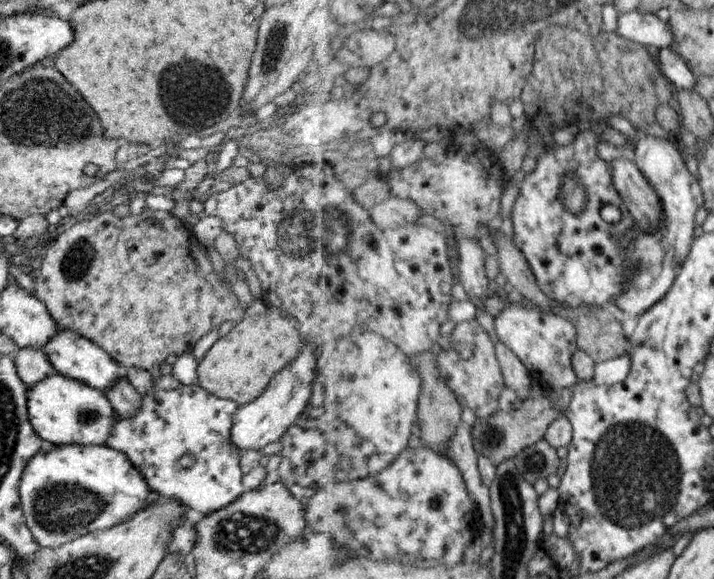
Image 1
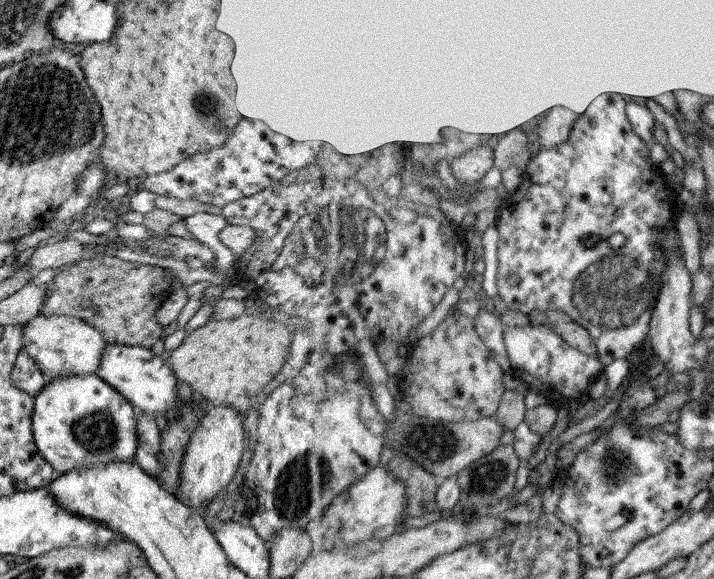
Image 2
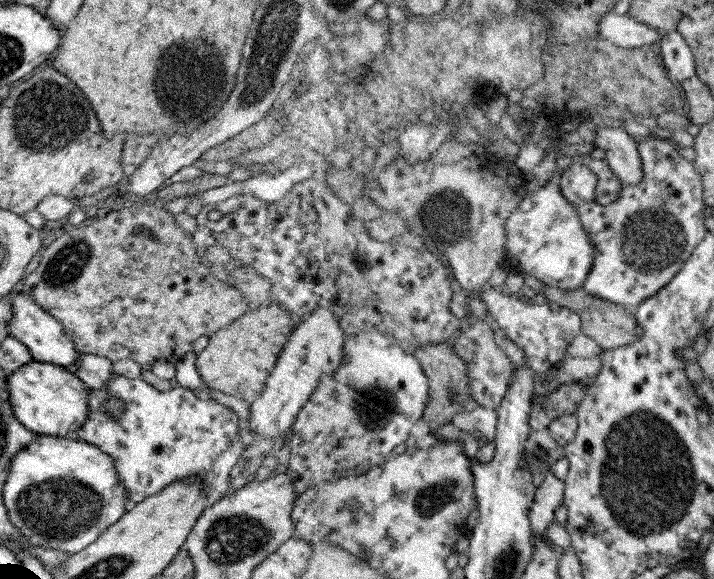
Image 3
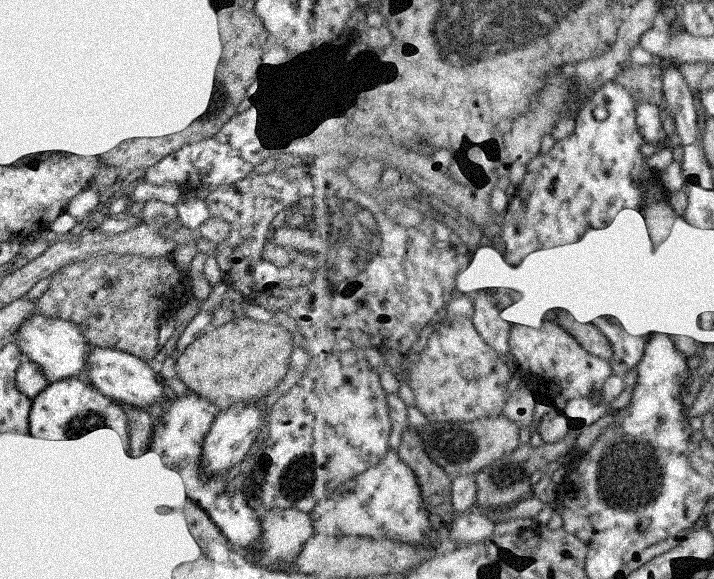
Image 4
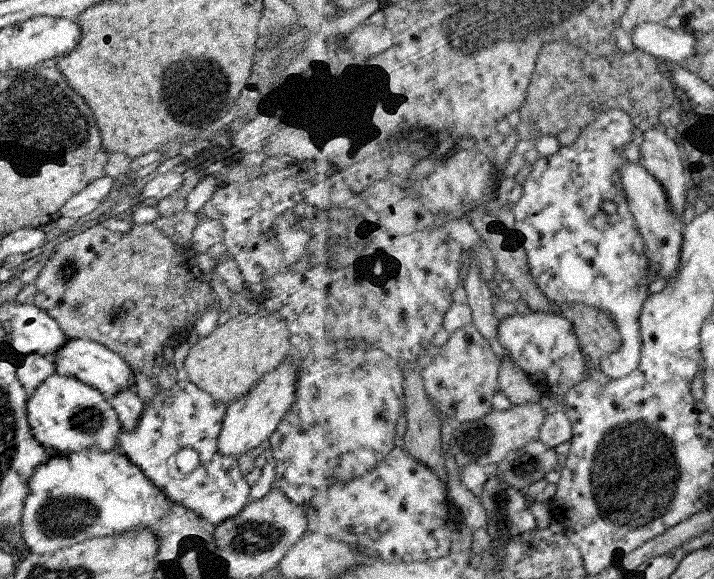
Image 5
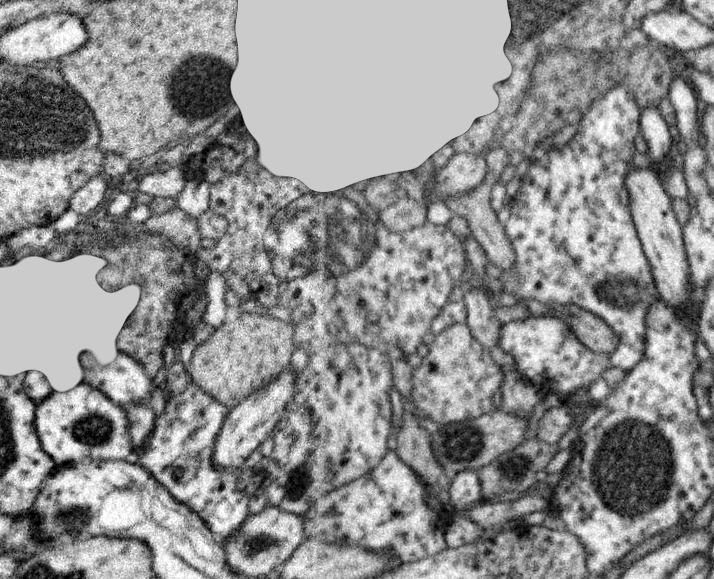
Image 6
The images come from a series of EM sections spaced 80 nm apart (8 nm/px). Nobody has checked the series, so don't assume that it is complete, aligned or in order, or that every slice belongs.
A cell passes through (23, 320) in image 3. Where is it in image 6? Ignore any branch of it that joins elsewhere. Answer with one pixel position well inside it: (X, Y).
(123, 380)

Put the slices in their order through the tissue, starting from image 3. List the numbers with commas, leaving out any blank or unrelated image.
3, 1, 5, 6, 4, 2

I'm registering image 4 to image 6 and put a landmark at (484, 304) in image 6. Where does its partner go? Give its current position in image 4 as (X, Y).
(487, 302)

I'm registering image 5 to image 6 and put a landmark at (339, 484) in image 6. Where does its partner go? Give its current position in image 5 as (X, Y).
(343, 480)

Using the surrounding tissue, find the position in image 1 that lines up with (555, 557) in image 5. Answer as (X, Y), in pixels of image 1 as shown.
(561, 556)

